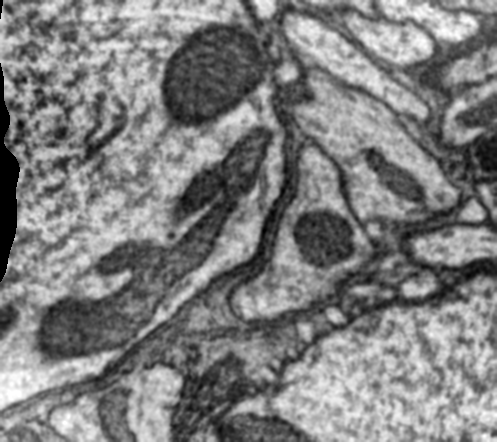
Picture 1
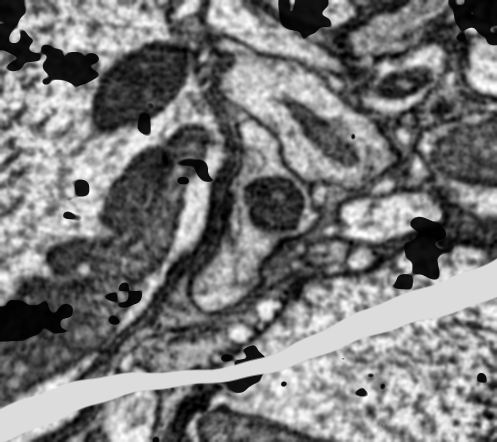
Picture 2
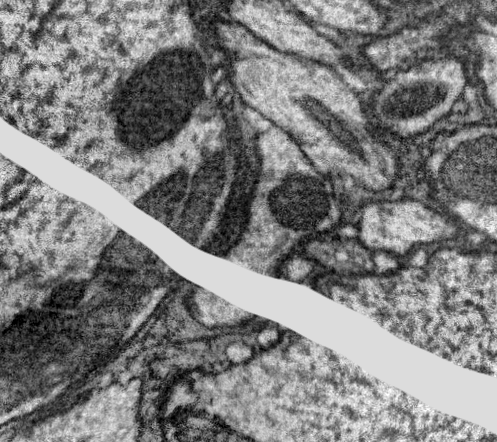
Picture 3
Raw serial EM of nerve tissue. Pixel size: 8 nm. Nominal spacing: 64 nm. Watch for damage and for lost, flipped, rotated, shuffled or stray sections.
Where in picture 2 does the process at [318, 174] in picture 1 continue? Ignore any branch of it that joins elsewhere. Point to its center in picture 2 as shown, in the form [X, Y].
[267, 202]

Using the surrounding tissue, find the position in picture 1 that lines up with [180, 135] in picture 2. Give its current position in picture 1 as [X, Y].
[236, 154]

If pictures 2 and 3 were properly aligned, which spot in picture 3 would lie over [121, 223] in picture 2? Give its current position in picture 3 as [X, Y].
[131, 257]

